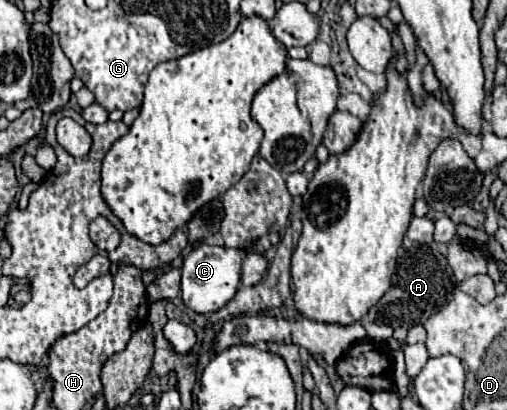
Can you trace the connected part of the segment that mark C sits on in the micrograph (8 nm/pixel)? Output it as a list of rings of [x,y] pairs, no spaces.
[[[201,243],[195,247],[183,261],[183,277],[181,277],[181,297],[183,303],[195,313],[215,313],[233,299],[241,281],[241,261],[243,255],[239,249],[215,247]]]

